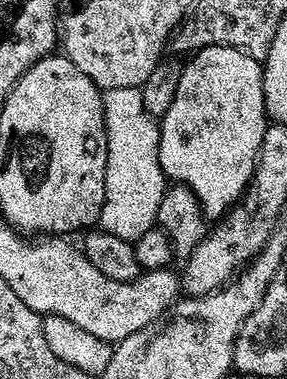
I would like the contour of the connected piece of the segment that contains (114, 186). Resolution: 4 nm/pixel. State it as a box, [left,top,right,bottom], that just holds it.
[98,87,168,241]

